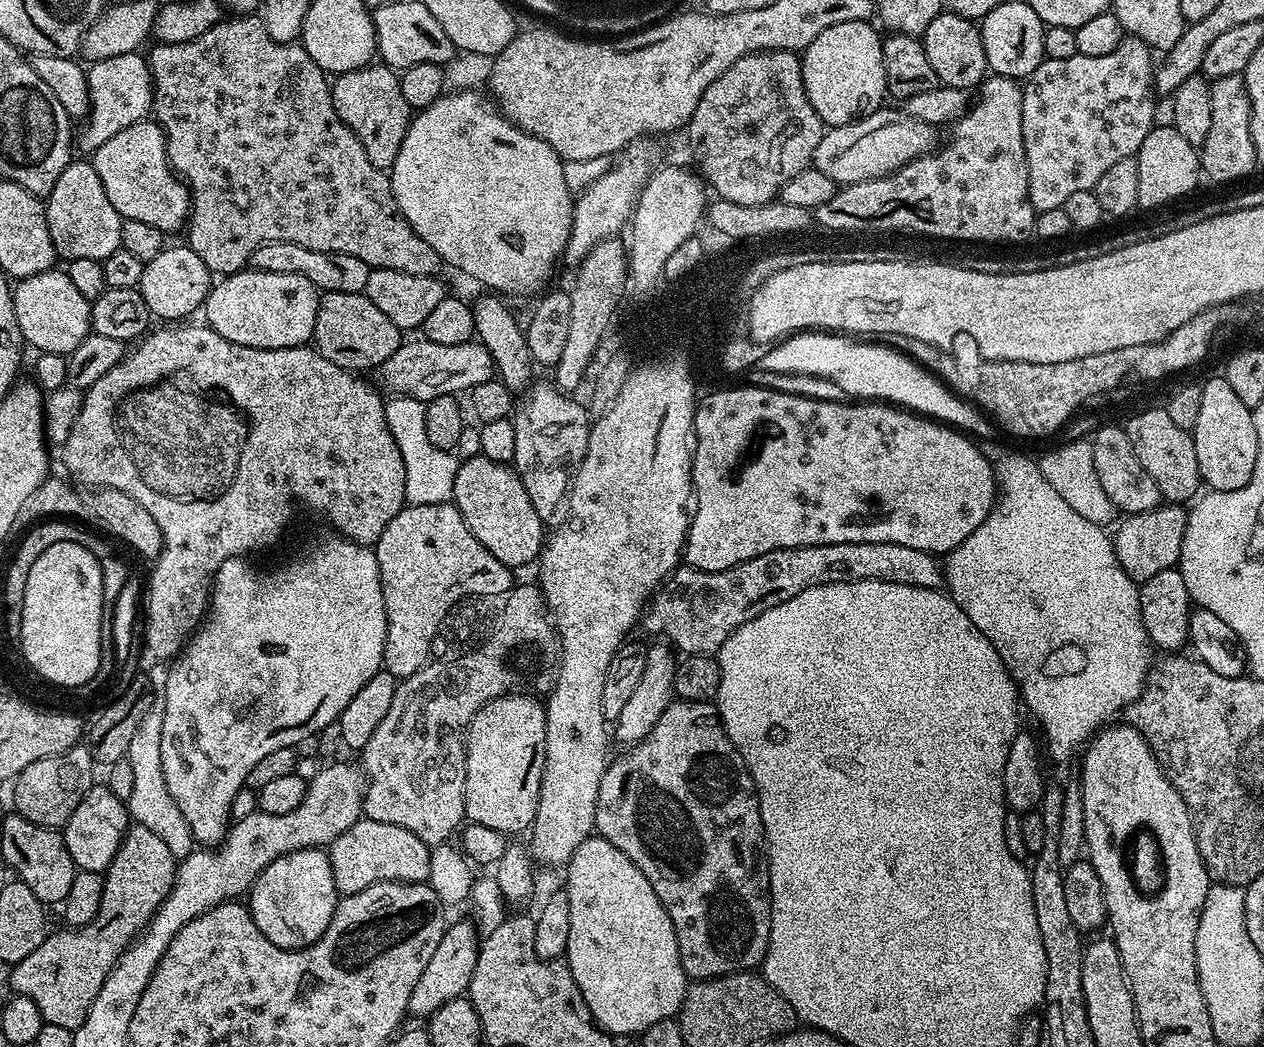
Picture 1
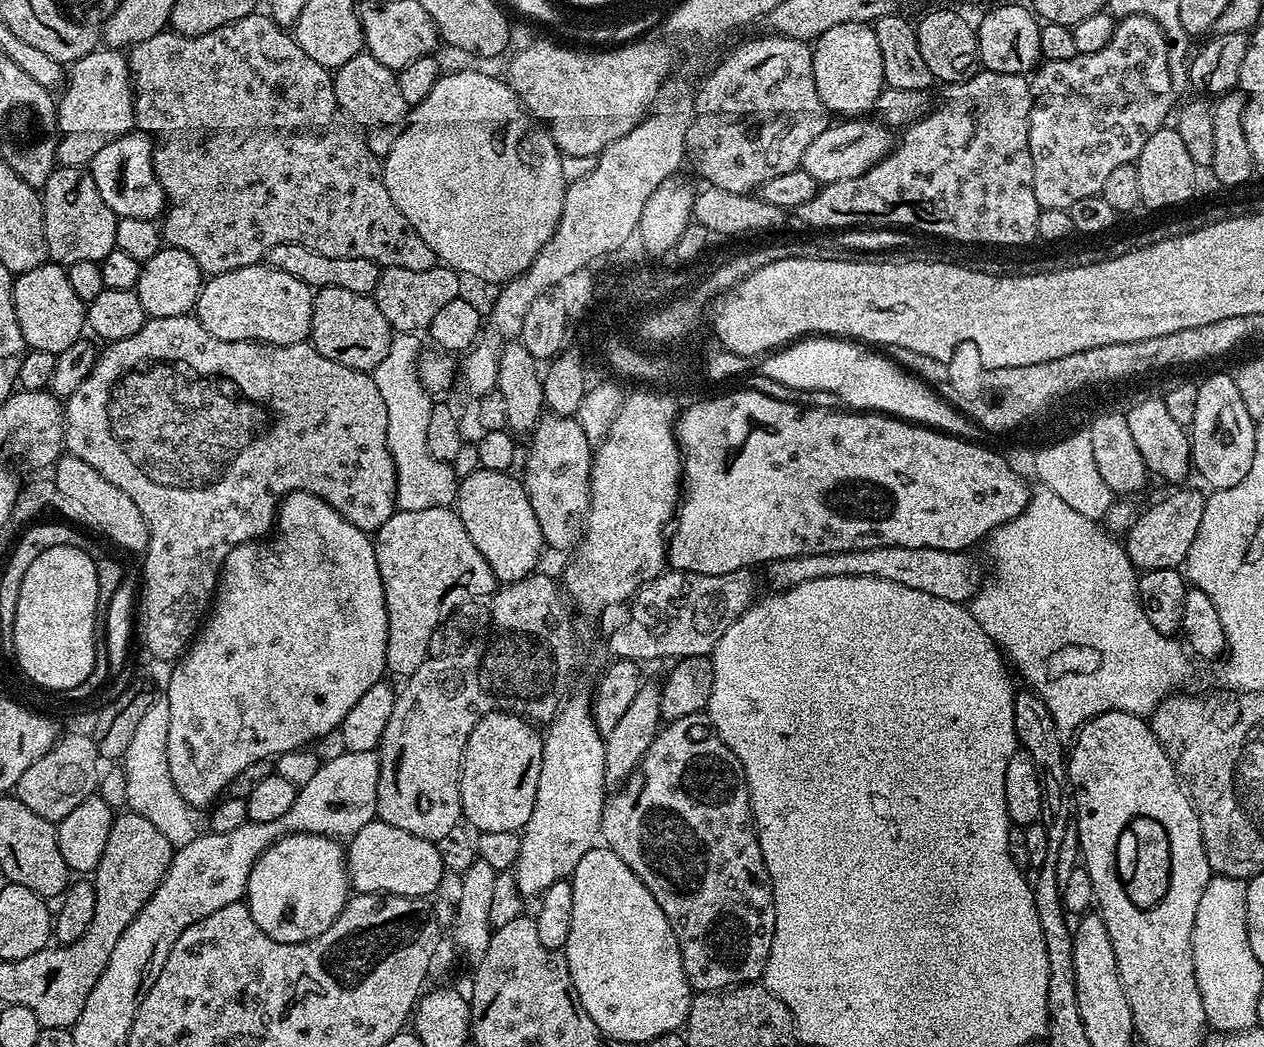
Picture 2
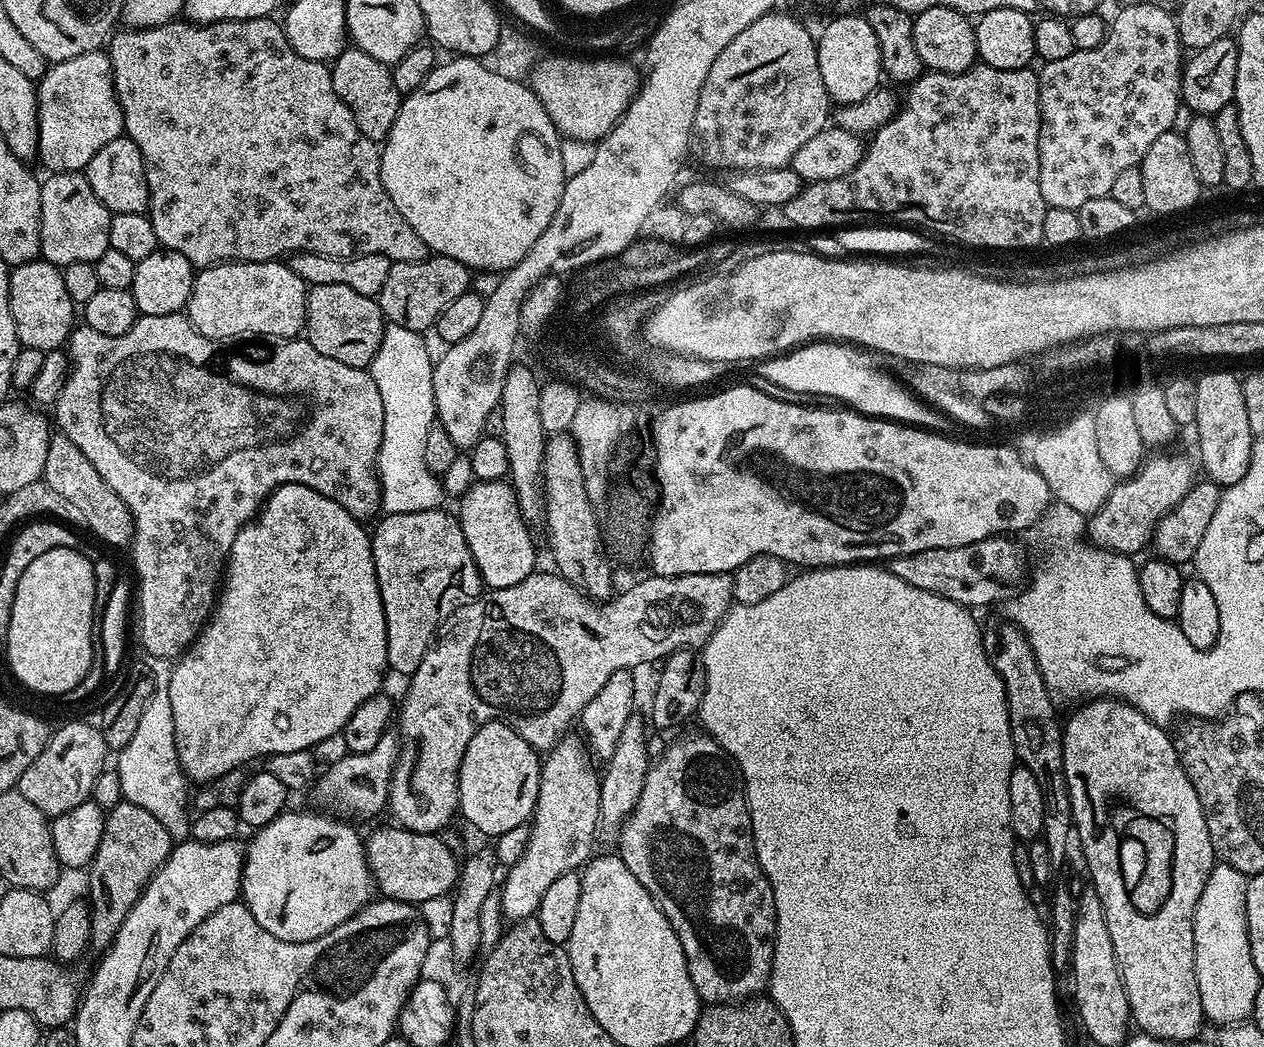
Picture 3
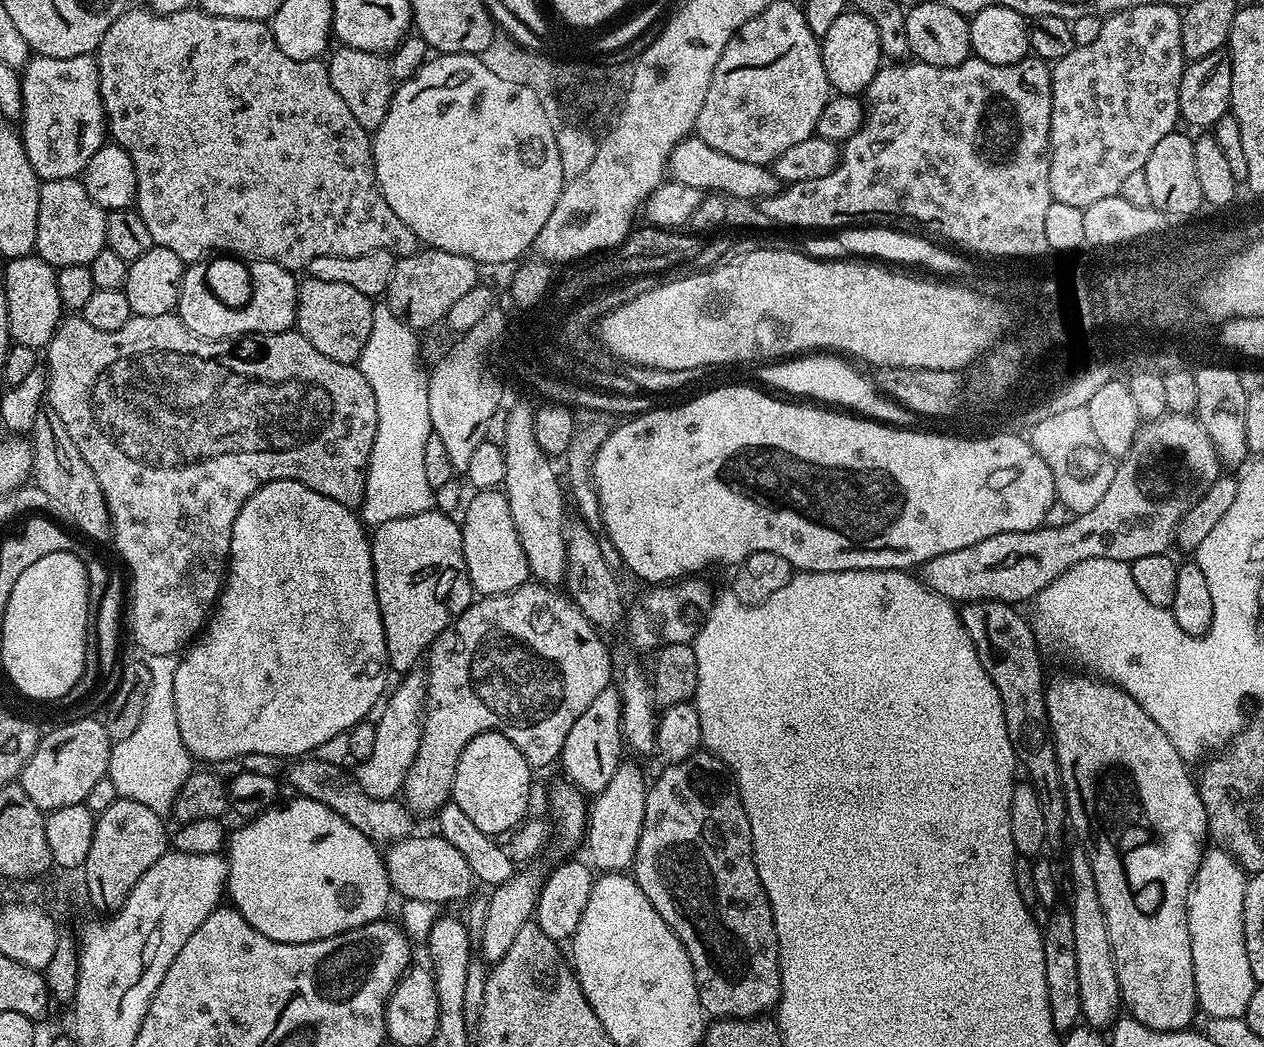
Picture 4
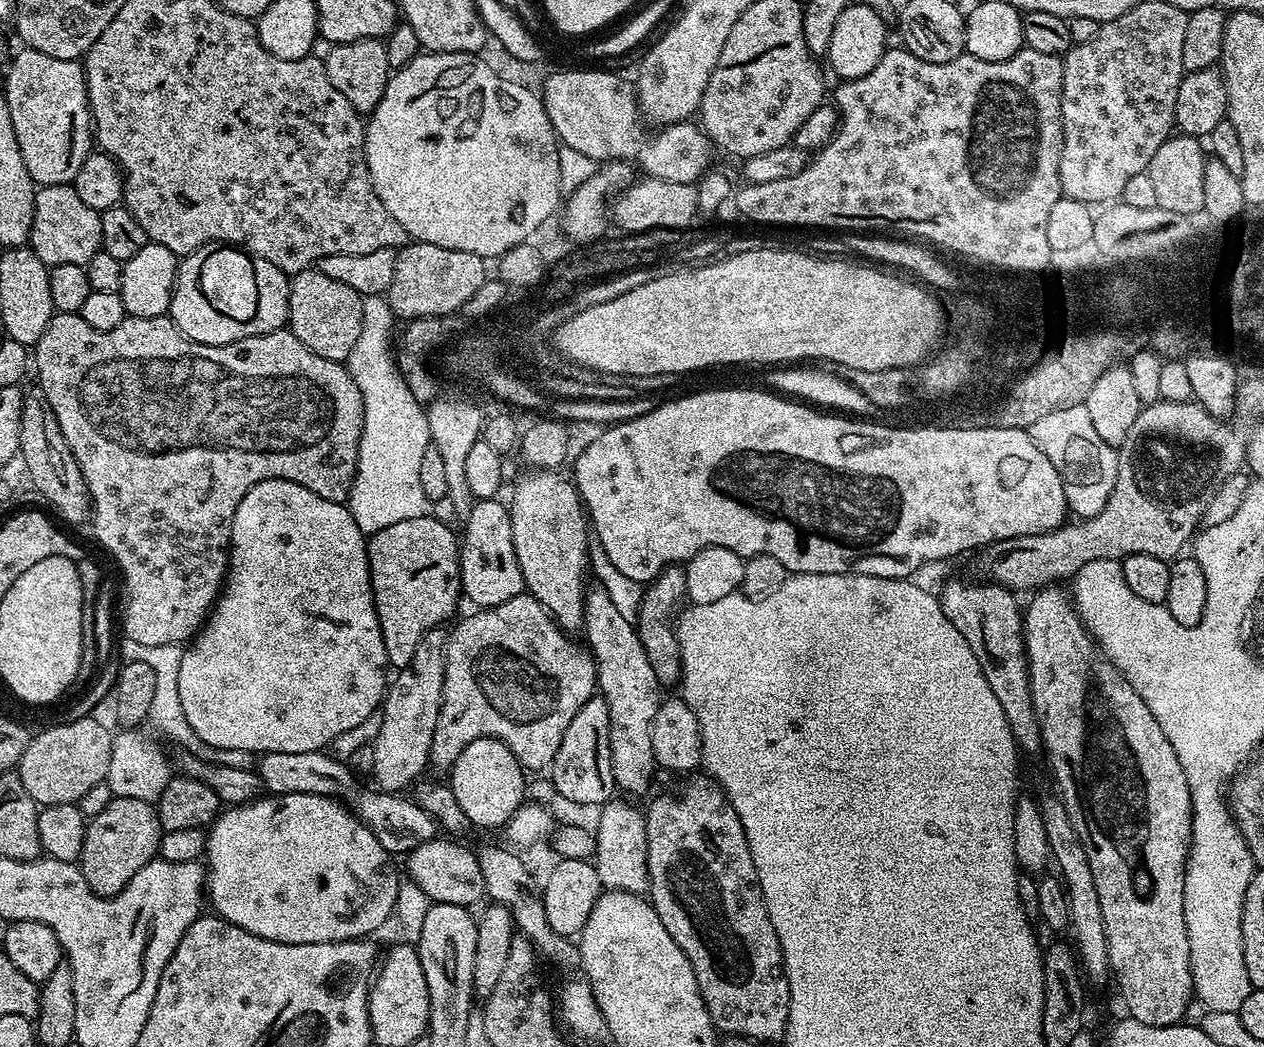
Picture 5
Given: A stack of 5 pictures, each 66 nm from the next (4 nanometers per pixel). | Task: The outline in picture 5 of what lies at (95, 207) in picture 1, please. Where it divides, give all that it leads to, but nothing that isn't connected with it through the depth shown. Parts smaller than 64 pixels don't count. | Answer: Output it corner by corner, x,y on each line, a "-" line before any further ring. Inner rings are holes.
45,184
37,187
30,247
44,264
87,265
94,253
101,251
101,234
100,212
86,206
86,202
78,198
72,184

